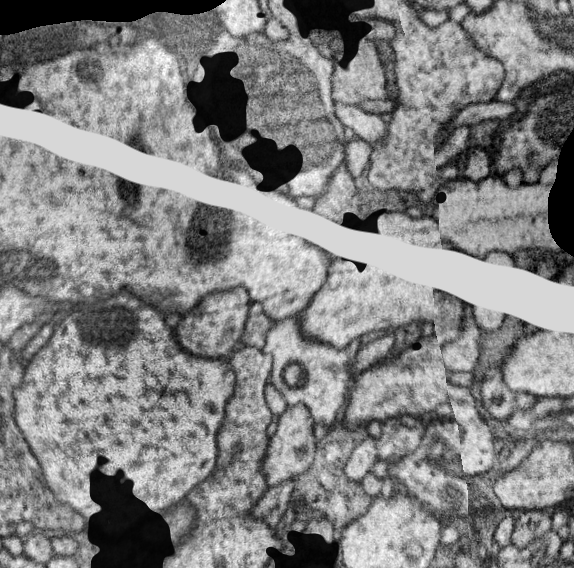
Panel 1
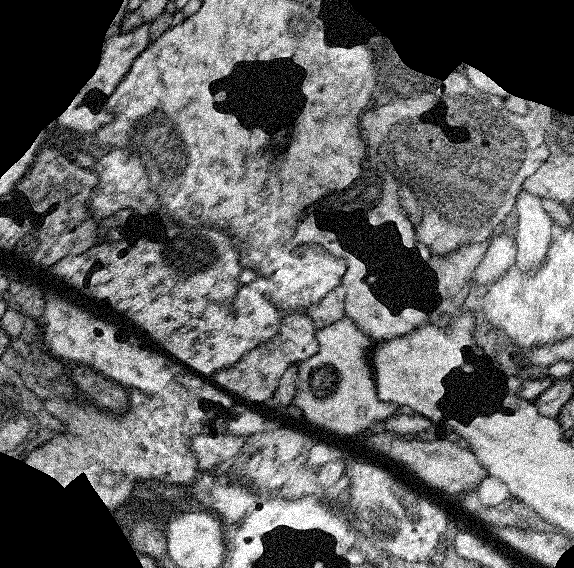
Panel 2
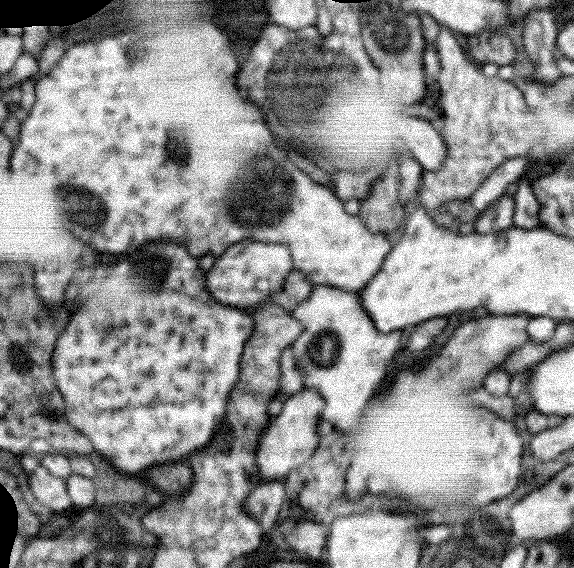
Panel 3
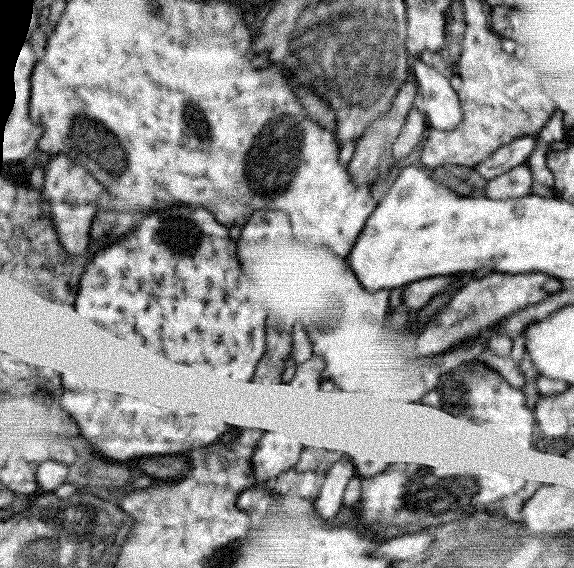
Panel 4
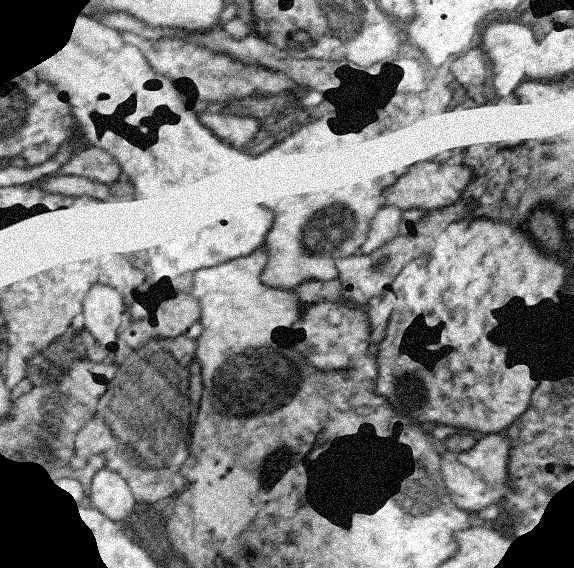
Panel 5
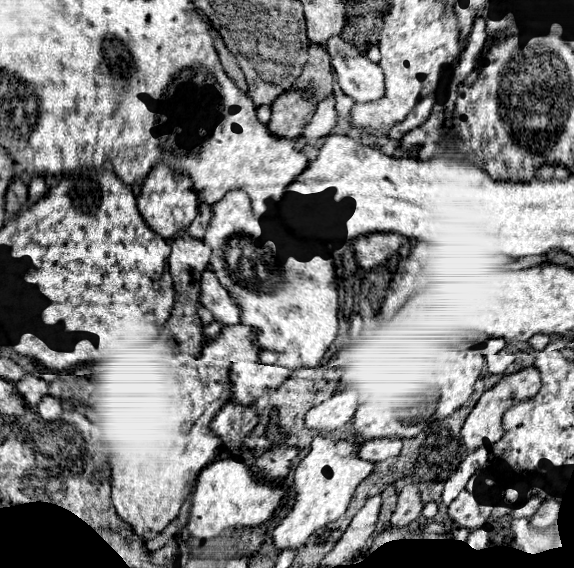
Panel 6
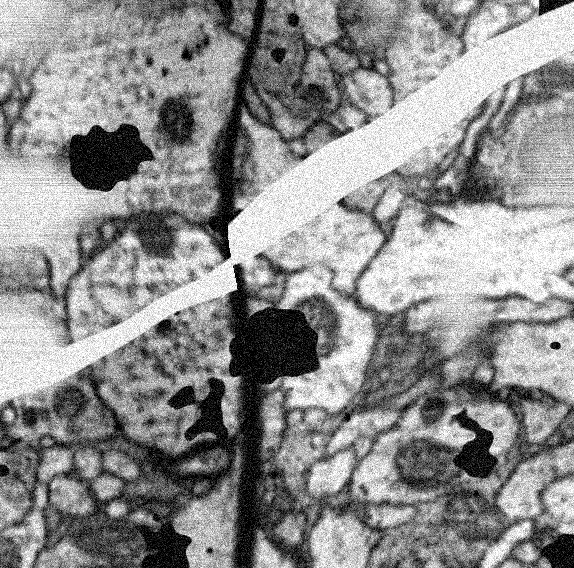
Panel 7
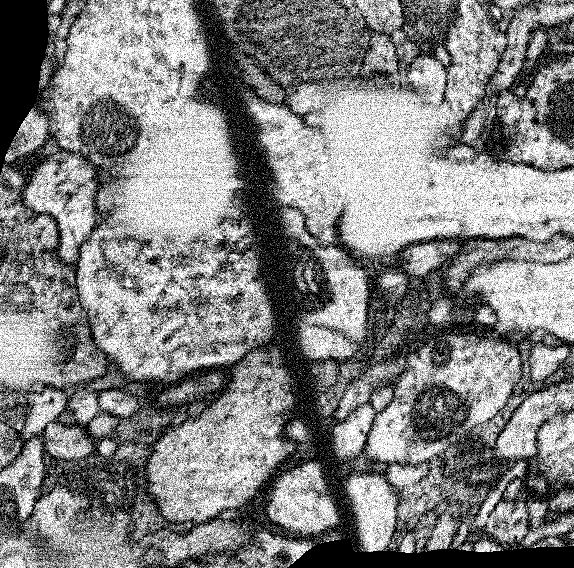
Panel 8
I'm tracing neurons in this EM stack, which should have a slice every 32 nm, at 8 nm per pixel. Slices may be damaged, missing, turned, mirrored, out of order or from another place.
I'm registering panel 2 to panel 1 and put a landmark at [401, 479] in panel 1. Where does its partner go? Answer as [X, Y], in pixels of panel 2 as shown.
[358, 483]

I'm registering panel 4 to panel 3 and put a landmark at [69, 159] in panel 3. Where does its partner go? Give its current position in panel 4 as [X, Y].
[89, 86]

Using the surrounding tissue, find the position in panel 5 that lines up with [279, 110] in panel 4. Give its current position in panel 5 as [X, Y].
[214, 415]

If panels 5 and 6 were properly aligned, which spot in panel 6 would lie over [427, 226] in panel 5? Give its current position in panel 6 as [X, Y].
[197, 329]

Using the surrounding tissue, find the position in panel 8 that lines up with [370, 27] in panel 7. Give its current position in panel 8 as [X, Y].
[430, 10]

